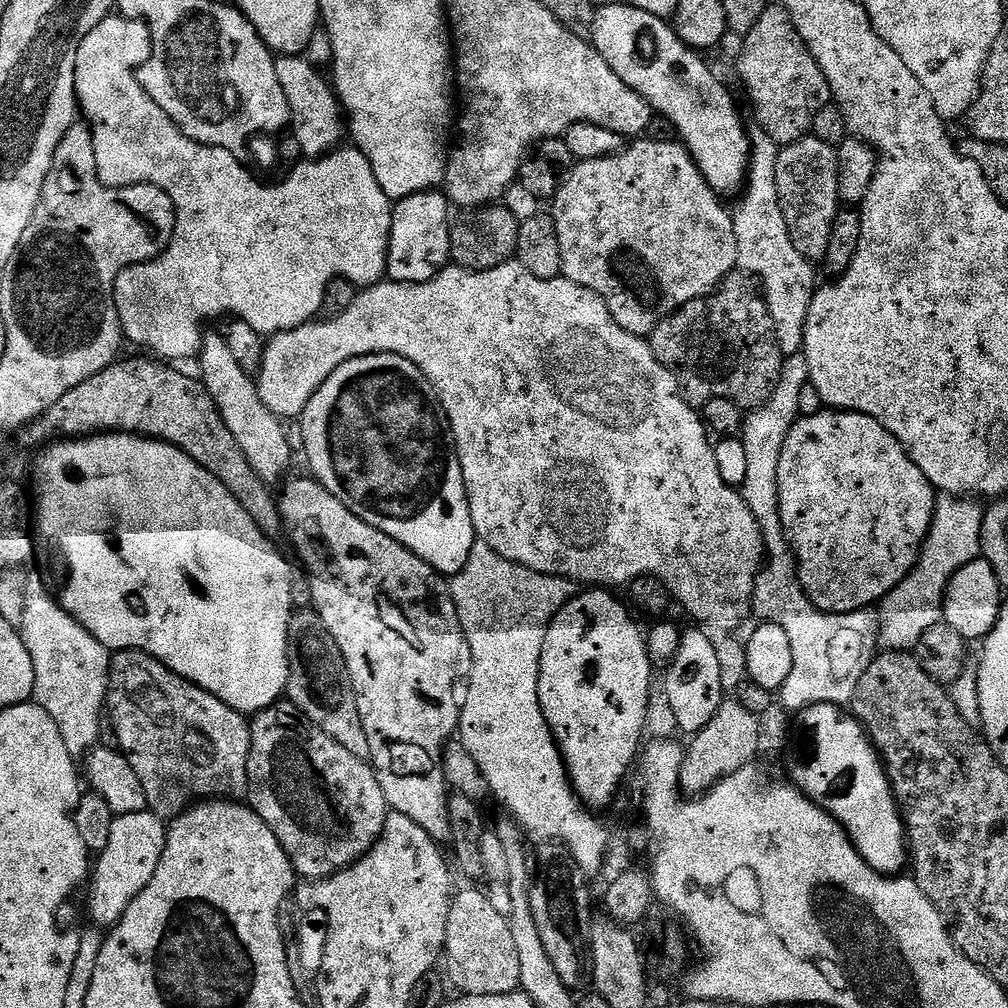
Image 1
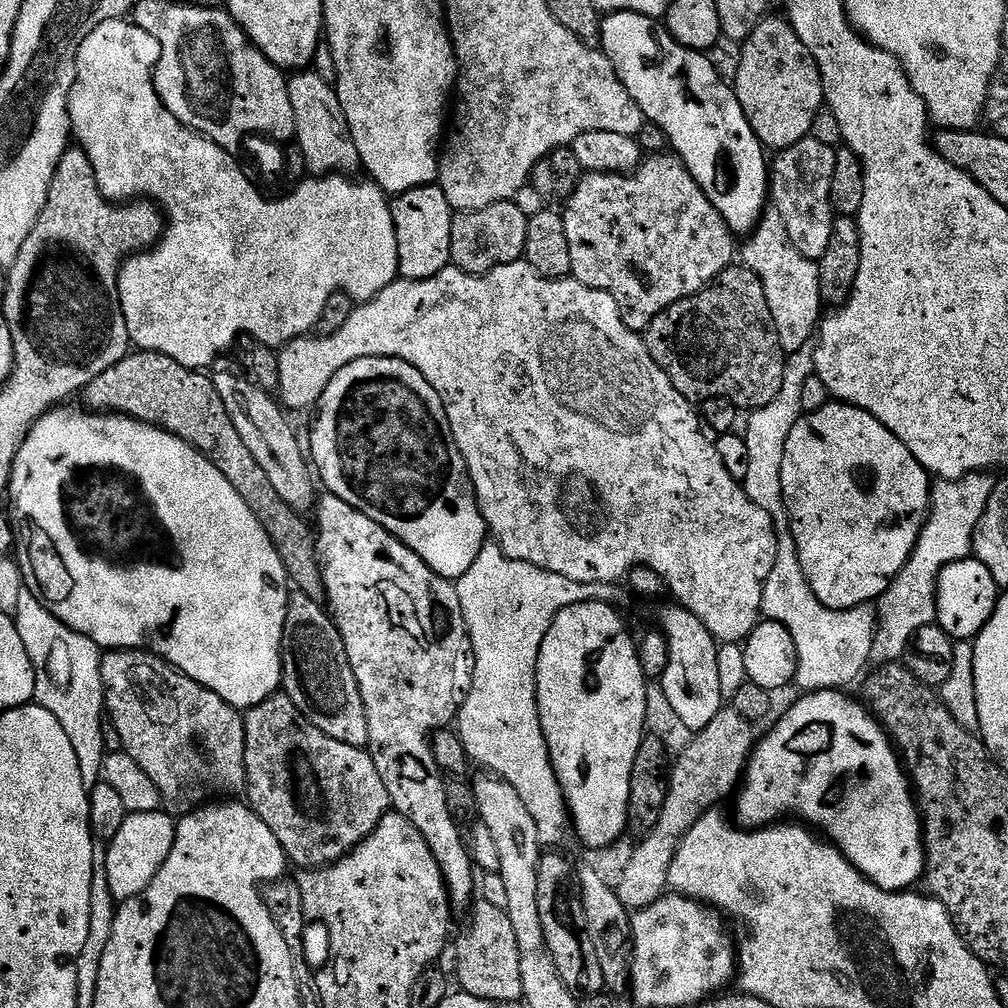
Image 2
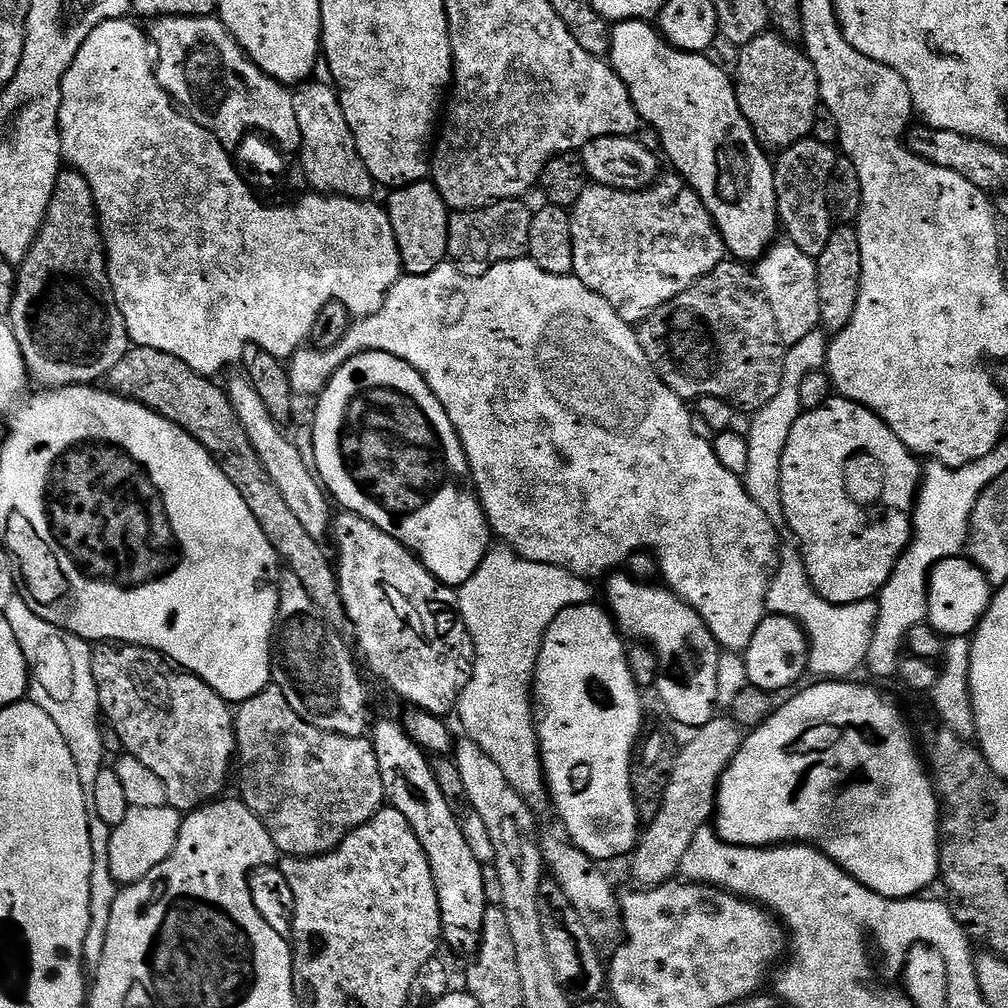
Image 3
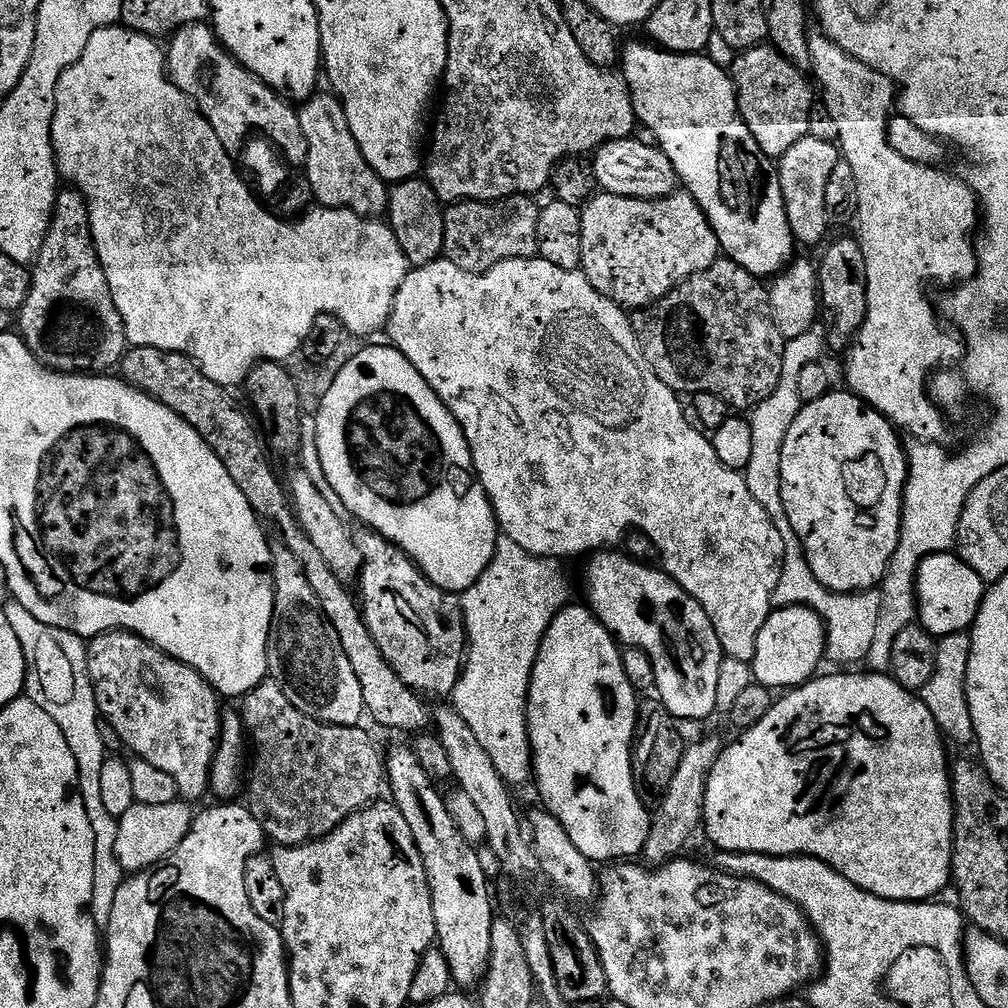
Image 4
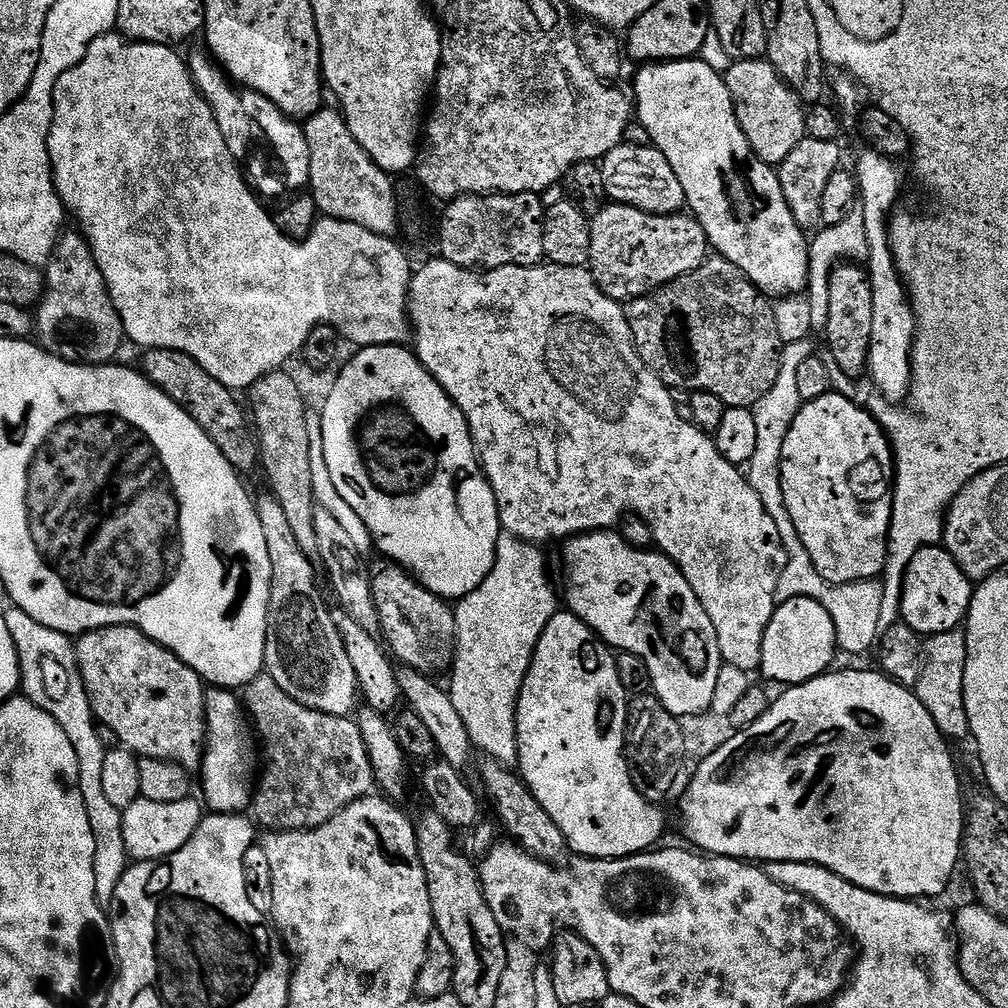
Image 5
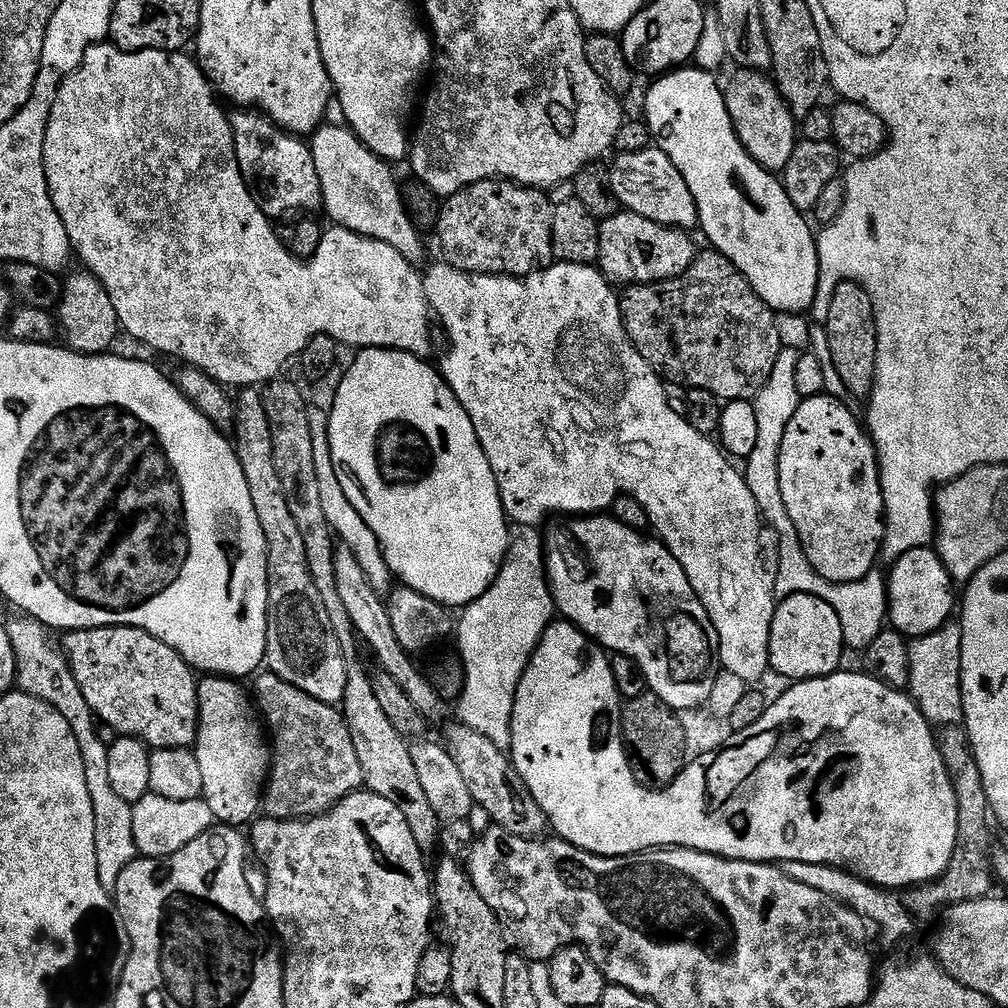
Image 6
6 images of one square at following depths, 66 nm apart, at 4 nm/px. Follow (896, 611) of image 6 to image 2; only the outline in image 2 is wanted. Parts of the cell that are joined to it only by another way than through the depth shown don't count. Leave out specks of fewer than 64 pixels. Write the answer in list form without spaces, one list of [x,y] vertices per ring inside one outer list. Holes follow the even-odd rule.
[[[971,556],[951,563],[942,570],[936,587],[936,621],[948,636],[958,642],[975,639],[996,608],[1000,589],[990,570]]]

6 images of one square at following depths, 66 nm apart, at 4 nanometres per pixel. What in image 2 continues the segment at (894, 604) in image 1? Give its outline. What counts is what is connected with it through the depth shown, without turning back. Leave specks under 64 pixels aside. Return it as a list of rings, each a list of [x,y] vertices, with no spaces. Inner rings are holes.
[[[975,472],[963,480],[937,479],[932,484],[928,519],[920,532],[918,542],[902,570],[880,595],[876,617],[876,637],[872,647],[873,665],[895,664],[905,659],[908,647],[916,639],[922,626],[936,621],[936,587],[946,566],[972,556],[972,539],[982,510],[990,502],[997,477],[986,472]]]

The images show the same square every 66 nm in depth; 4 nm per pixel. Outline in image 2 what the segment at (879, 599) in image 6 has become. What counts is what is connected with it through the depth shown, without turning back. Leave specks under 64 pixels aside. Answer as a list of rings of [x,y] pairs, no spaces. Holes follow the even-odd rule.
[[[811,347],[791,353],[784,366],[782,390],[778,390],[774,402],[755,409],[749,415],[752,417],[748,425],[742,429],[746,451],[750,454],[750,466],[742,482],[744,492],[750,502],[762,506],[762,510],[770,514],[776,523],[778,538],[778,558],[774,562],[774,570],[770,570],[770,578],[766,578],[764,583],[760,611],[763,619],[778,622],[790,630],[790,638],[794,638],[794,646],[798,650],[798,670],[794,684],[795,687],[804,688],[800,690],[805,693],[844,690],[849,687],[847,684],[854,683],[856,679],[859,681],[865,675],[864,667],[869,667],[872,659],[878,615],[872,604],[846,610],[822,606],[814,590],[810,590],[806,574],[802,574],[792,527],[788,525],[788,510],[784,506],[782,490],[782,458],[786,454],[786,438],[790,438],[790,430],[794,430],[803,413],[802,386],[815,371],[816,358]]]

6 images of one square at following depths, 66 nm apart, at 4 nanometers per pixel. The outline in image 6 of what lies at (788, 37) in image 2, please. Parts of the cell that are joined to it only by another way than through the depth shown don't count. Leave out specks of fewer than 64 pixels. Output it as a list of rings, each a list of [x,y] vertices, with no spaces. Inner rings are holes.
[[[736,70],[724,88],[724,101],[726,110],[730,114],[730,122],[738,134],[738,142],[746,146],[746,154],[750,154],[750,158],[754,158],[754,162],[758,162],[758,166],[762,166],[767,172],[783,173],[785,166],[790,162],[790,154],[794,154],[798,143],[798,121],[776,88],[776,81],[771,75],[763,72]]]

